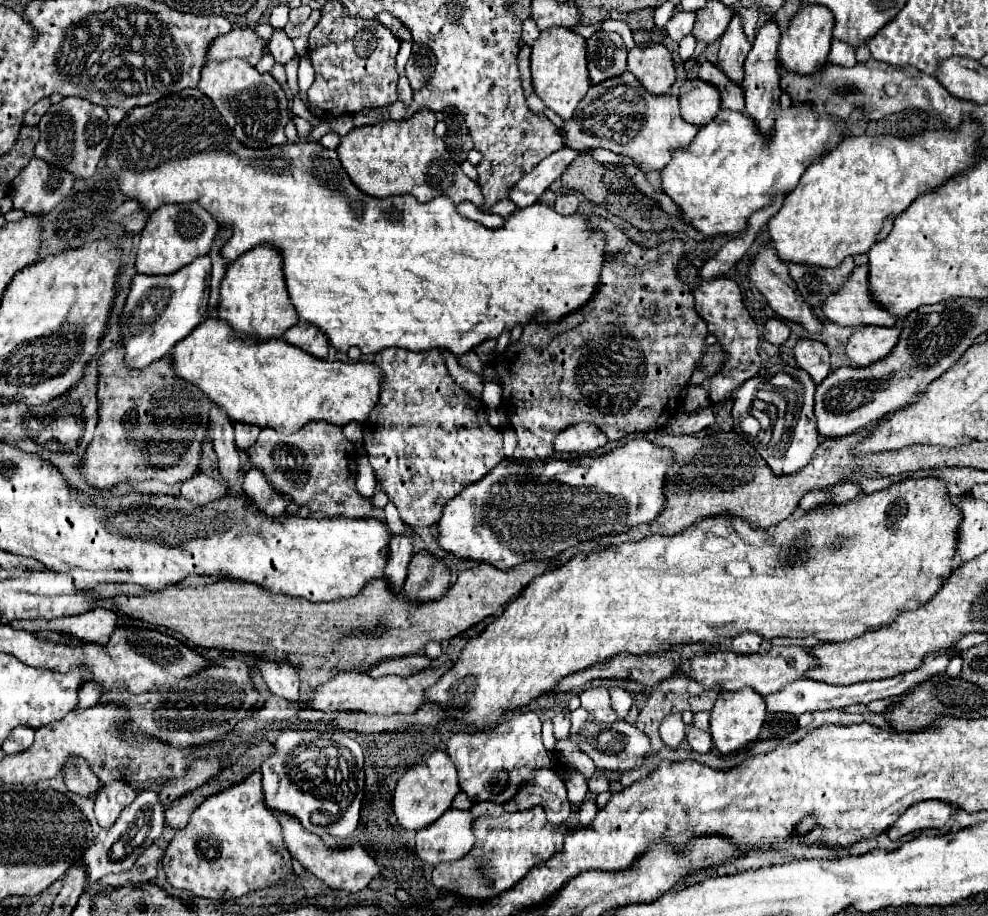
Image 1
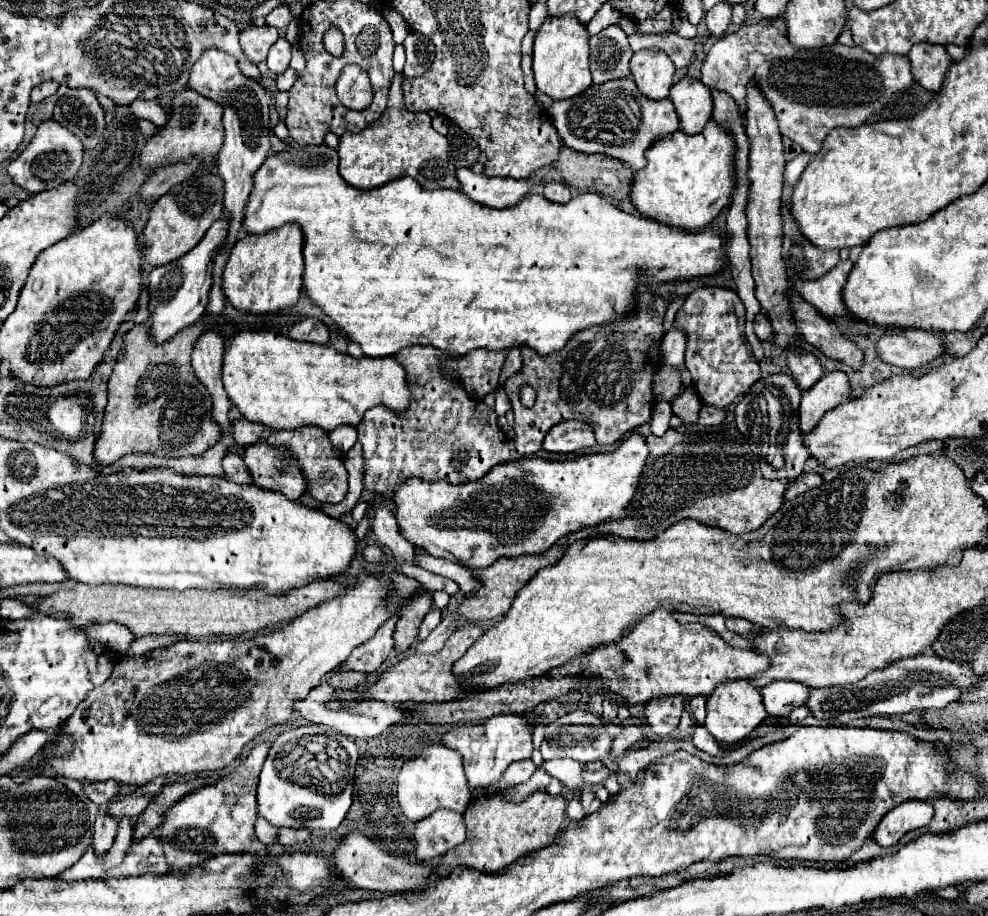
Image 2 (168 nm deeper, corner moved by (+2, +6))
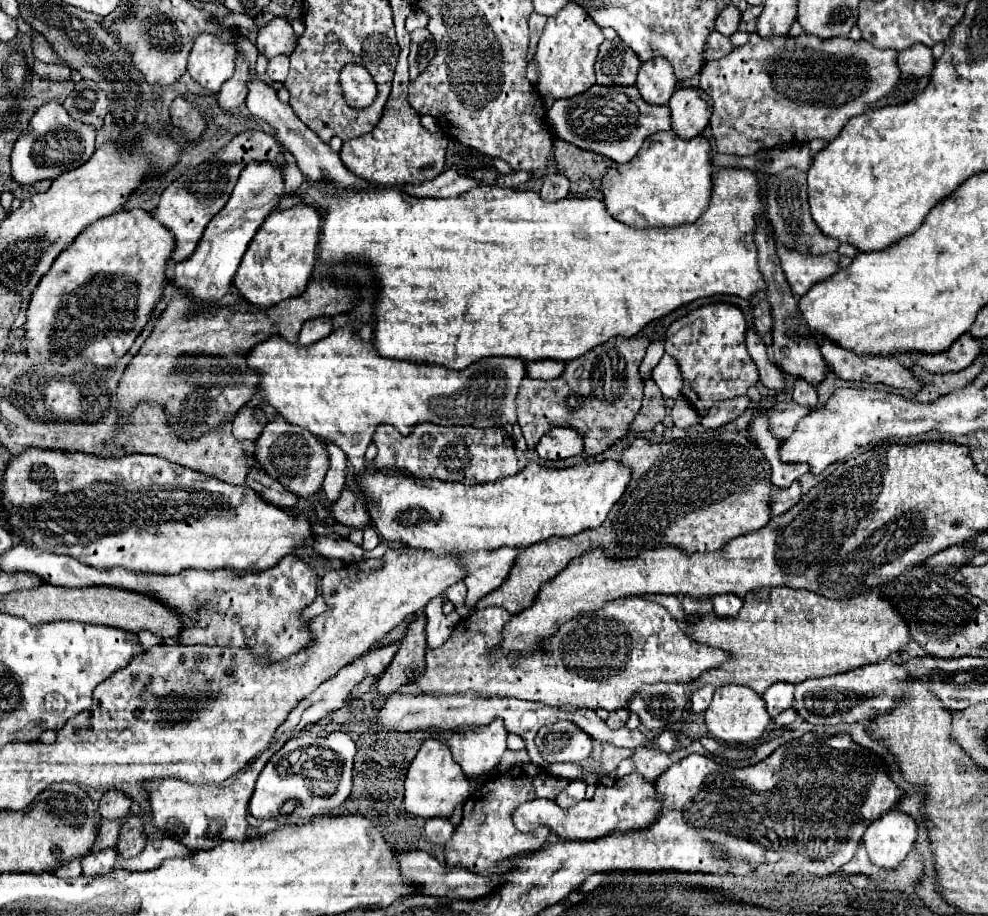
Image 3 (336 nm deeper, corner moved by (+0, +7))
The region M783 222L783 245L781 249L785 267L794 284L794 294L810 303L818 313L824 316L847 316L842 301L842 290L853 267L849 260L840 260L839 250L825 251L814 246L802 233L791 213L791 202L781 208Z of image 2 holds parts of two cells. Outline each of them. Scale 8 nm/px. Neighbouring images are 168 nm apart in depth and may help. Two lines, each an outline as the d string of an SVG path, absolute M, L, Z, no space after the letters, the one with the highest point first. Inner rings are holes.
M787 202L781 208L783 222L783 245L781 249L785 267L790 280L819 279L828 271L831 271L840 261L839 250L825 251L814 246L802 233L797 221L791 213L791 202Z
M840 260L837 266L819 279L793 280L794 294L810 303L821 315L847 316L842 301L842 290L852 267L851 261Z

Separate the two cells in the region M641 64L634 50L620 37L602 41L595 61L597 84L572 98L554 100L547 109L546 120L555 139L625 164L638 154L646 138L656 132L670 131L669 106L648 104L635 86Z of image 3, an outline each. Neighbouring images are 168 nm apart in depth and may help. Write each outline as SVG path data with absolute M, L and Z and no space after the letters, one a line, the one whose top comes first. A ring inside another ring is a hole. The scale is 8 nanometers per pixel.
M620 37L605 39L595 61L596 82L601 86L635 85L641 64L634 50Z
M593 84L589 90L572 98L554 100L547 109L546 120L555 139L603 154L618 164L632 160L652 134L671 129L669 106L648 104L635 85Z

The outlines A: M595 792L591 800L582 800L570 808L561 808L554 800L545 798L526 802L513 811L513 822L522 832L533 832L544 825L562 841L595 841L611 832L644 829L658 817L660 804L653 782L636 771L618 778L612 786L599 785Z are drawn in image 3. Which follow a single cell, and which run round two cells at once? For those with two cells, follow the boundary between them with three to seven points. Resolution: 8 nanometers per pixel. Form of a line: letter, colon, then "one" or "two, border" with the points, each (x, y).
A: one

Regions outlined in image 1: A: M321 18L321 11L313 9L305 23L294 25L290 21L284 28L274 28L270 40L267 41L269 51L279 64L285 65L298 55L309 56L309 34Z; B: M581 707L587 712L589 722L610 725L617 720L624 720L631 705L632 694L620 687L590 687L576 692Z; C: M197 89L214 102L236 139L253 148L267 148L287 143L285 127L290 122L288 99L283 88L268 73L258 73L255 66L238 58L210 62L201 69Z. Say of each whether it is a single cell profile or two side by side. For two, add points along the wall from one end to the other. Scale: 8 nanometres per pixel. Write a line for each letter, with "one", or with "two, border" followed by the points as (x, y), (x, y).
A: two, border (284, 28), (283, 32), (291, 40), (293, 49), (297, 54)
B: two, border (608, 689), (611, 708), (619, 719)
C: one

